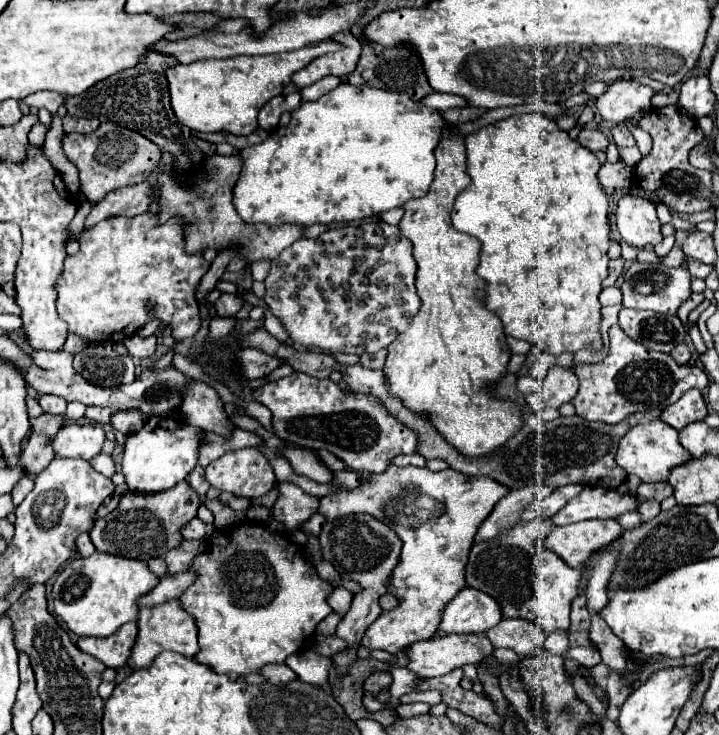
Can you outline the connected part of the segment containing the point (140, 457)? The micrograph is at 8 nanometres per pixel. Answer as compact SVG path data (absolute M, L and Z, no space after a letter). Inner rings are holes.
M148 417L146 425L126 439L122 473L132 493L158 493L180 483L198 463L200 429L174 417Z

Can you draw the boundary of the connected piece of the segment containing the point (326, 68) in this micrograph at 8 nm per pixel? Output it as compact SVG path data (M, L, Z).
M340 31L332 35L332 41L340 43L344 49L316 57L312 63L308 63L308 67L296 71L296 75L292 75L292 81L300 89L320 81L326 75L340 77L340 75L350 75L356 69L356 63L360 57L360 43L356 41L356 37L350 31Z

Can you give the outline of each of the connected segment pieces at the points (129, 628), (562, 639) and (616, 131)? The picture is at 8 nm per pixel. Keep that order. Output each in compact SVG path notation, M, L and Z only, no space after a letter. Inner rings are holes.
M124 623L124 627L120 627L120 631L116 631L116 635L108 635L108 637L80 637L76 647L88 655L94 655L96 659L100 659L106 667L118 669L122 665L126 665L128 657L130 657L130 649L134 645L136 639L136 623Z
M554 631L554 633L550 633L550 635L546 637L544 645L542 645L542 649L548 651L550 655L562 655L562 653L566 653L568 647L570 647L568 637L566 637L566 633L562 633L562 631Z
M614 125L614 127L610 127L610 133L612 133L614 143L616 143L618 147L634 147L634 145L636 145L630 129L624 127L624 125Z

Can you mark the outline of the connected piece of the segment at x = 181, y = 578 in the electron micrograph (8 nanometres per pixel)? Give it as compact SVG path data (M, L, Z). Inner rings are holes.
M182 571L182 573L160 579L160 583L148 595L138 599L138 607L154 607L154 605L178 599L186 591L186 587L190 583L194 583L192 579L194 579L194 575L190 571Z

